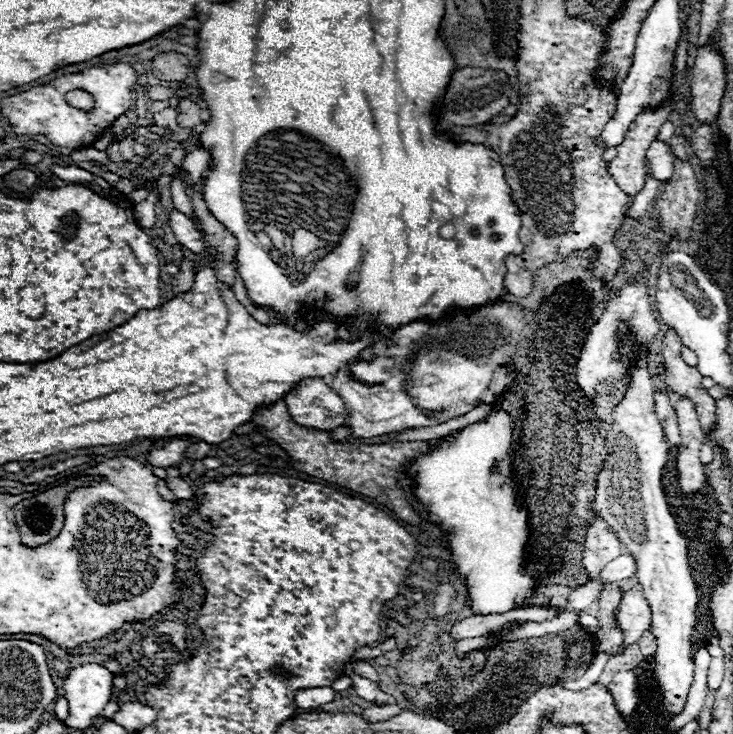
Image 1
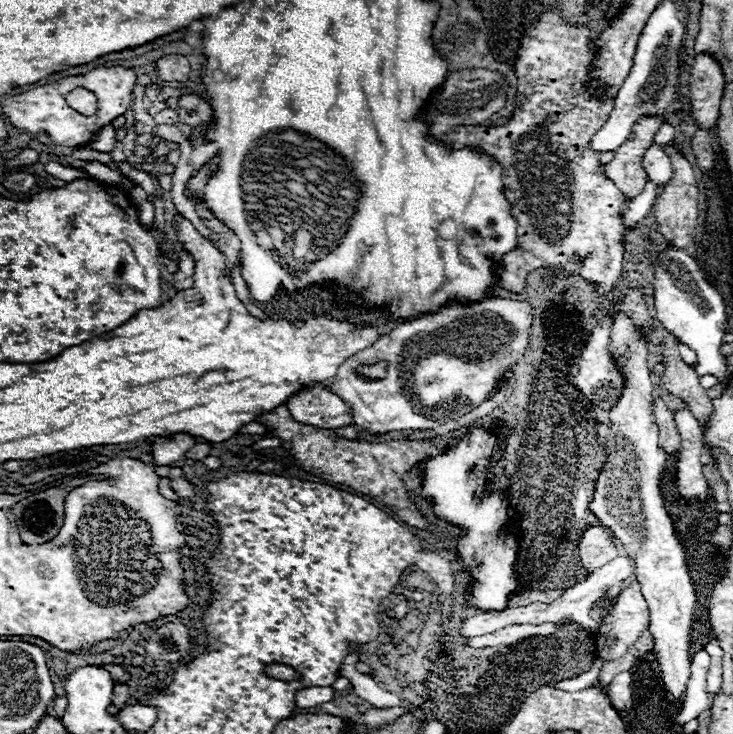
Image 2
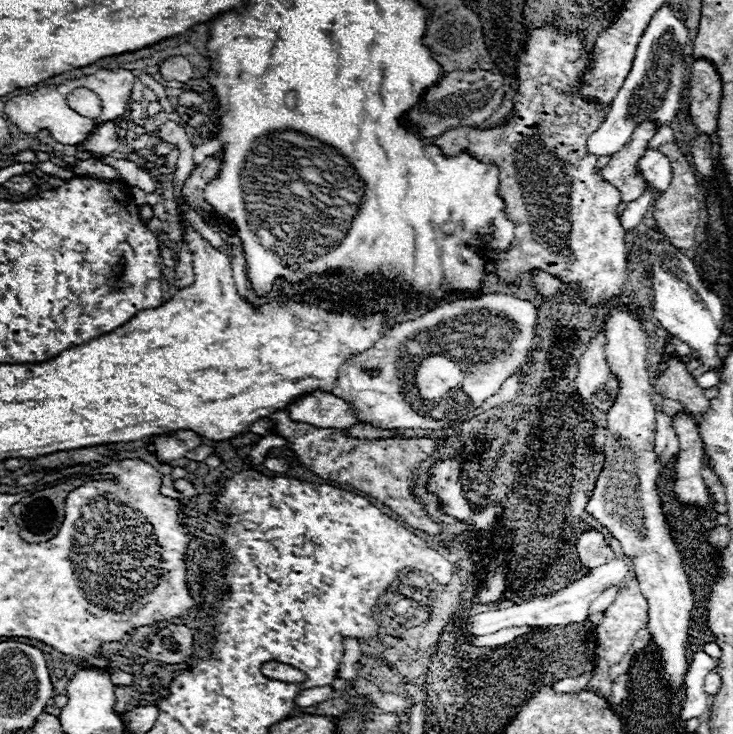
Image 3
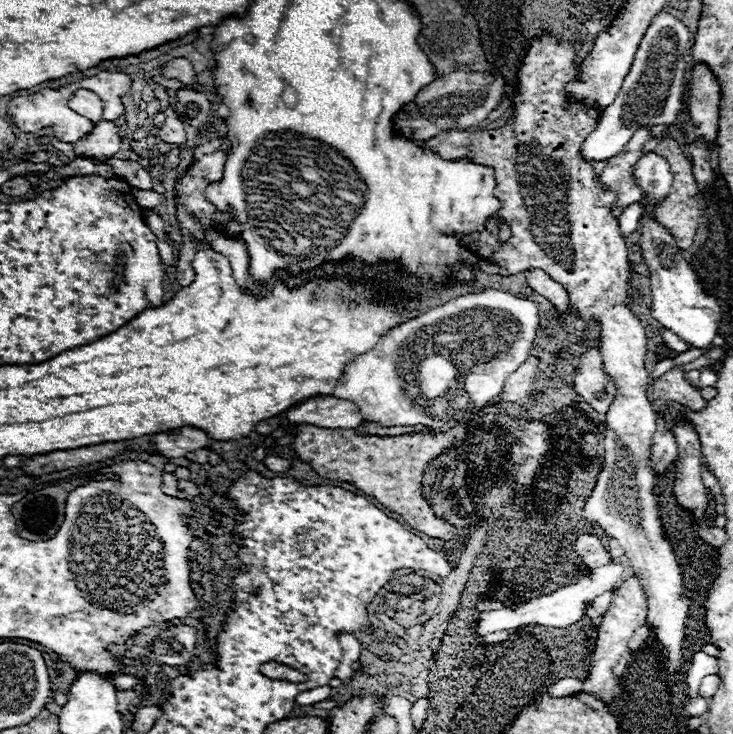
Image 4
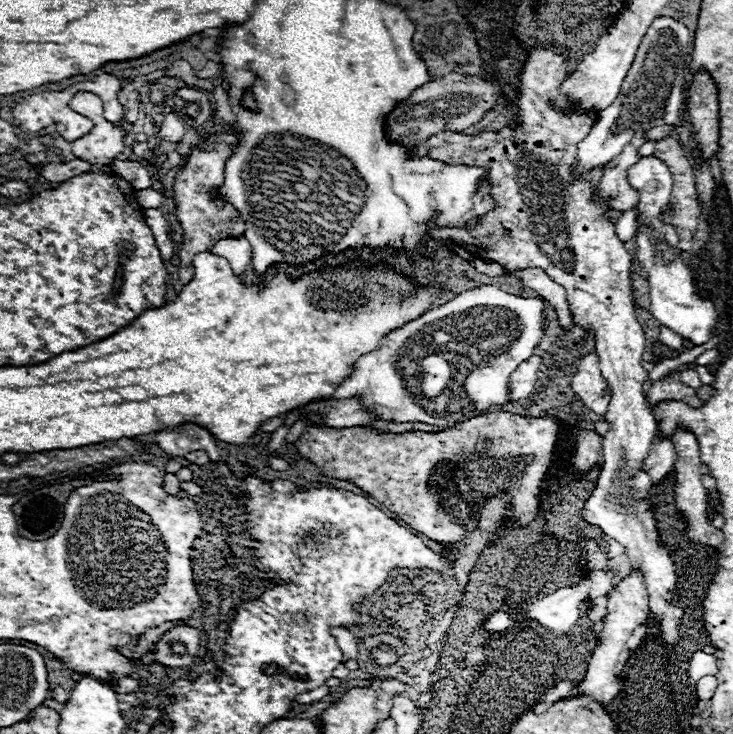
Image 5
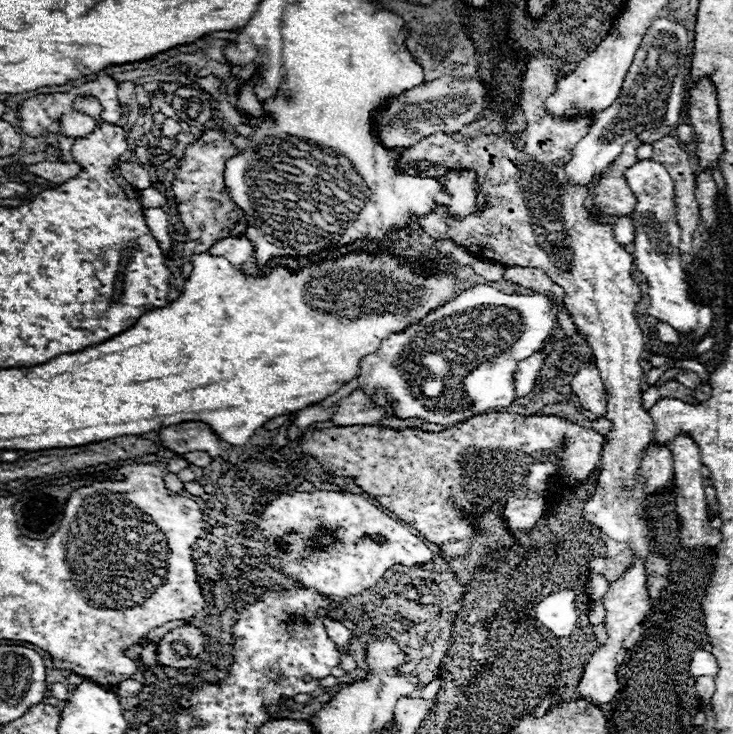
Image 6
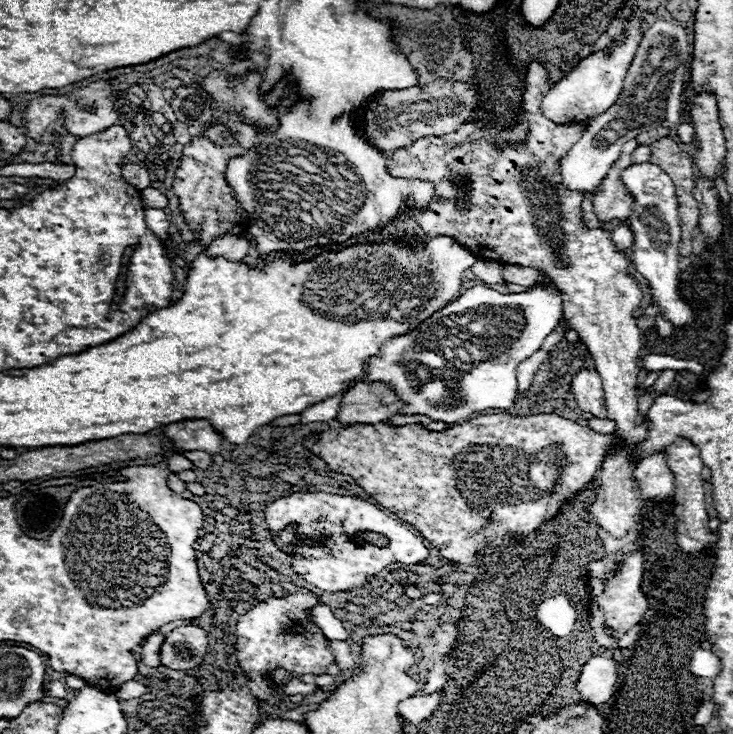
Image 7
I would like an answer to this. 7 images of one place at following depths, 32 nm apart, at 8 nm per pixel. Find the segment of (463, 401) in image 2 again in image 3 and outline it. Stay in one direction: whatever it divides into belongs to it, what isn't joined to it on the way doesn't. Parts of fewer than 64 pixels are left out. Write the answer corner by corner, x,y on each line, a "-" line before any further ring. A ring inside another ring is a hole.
482,294
478,298
458,298
458,300
452,300
452,302
446,302
442,306
438,306
436,310
428,310
426,314
422,316
416,316
412,320
406,320
402,324
396,324
394,328
390,328
390,332
382,334
382,338
370,348
370,350
364,350
362,354
356,354
354,358
346,360
340,370
338,370
338,378
336,378
336,384
332,388
332,392
350,402
356,410
356,418
358,422
362,424
372,424
374,428
380,428
380,430
398,430
398,428
424,428
424,430
438,430
442,426
446,426
450,420
460,420
460,416
472,412
474,408
478,408
484,400
488,400
492,394
496,394
502,386
502,382
508,378
508,374
514,374
516,368
520,366
520,362
524,362
528,350
530,350
530,344
532,344
532,338
534,338
534,324
536,324
536,306
526,302
526,300
516,300
514,296
504,296
504,294
-
372,368
380,368
380,376
370,376
366,370
372,370

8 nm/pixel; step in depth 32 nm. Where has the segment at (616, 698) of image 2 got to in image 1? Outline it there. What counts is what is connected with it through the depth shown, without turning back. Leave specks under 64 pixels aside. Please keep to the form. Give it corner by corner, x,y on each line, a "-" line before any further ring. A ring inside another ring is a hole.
640,354
634,370
632,370
632,384
626,392
626,398
618,404
614,410
614,422
612,430
608,432
606,440
606,462
602,466
602,472
598,474
598,484
596,484
596,500
594,500
594,512
600,512
602,518
610,524
610,528
618,534
622,544
628,548
628,552
636,558
636,578
644,588
644,594
648,598
648,604
652,608
652,626
650,632
656,636
656,666
650,678
642,680
640,676
628,680
628,670
616,672
614,680
608,684
612,698
618,706
618,710
624,716
634,716
638,706
642,704
644,698
648,698
652,692
658,692
662,698
662,708
670,716
678,716
688,700
688,690
694,682
694,660
692,660
692,630
696,624
696,604
698,604
698,594
694,586
694,578
690,574
690,562
688,562
688,550
684,536
678,530
678,524
670,512
670,506
664,496
662,488
662,472
668,460
668,444
664,430
660,426
660,420
656,416
656,404
654,404
654,386
652,378
648,374
648,362
646,356

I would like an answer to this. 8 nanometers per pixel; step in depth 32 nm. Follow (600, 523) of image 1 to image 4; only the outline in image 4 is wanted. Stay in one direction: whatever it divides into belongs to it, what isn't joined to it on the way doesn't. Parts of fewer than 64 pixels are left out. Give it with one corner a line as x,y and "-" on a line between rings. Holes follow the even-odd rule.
586,534
576,540
576,552
580,554
582,562
592,568
592,566
604,566
612,560
608,548
602,544
602,538
596,534

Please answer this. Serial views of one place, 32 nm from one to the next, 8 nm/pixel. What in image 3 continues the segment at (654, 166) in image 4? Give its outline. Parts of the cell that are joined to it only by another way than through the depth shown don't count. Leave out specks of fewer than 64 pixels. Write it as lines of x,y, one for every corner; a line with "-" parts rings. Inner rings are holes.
648,148
638,164
646,184
654,186
658,192
664,192
672,182
672,166
670,160
656,148

